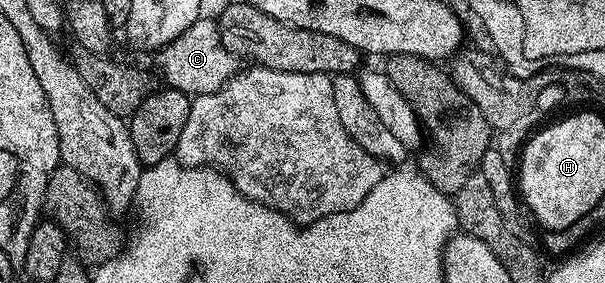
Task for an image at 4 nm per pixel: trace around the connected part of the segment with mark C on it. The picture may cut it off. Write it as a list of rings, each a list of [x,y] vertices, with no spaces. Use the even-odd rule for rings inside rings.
[[[200,17],[193,21],[193,25],[189,25],[181,37],[159,48],[157,58],[166,86],[175,91],[184,91],[192,97],[221,89],[237,74],[237,57],[219,40],[219,25],[214,18]]]

